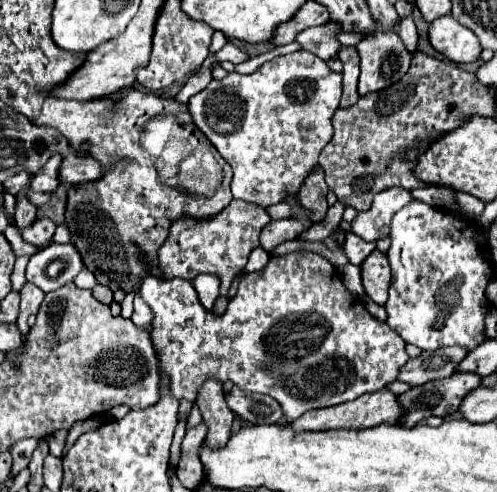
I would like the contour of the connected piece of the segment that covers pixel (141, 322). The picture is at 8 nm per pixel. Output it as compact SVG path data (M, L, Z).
M135 297L133 305L135 305L133 315L131 315L133 323L135 323L137 327L143 327L143 329L149 331L149 329L151 329L151 319L153 319L153 313L151 313L149 305L145 305L145 303L141 301L141 297Z

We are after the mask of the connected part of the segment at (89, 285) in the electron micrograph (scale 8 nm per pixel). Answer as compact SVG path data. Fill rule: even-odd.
M83 269L79 273L79 277L75 277L75 285L81 289L93 289L97 283L97 279L93 277L93 273L89 273L89 269Z

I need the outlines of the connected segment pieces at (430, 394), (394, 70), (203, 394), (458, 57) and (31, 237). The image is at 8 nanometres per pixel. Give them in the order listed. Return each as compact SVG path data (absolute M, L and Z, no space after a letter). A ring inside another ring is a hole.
M453 373L447 379L437 379L419 387L411 387L407 393L397 397L399 405L403 407L403 417L399 425L415 427L431 415L445 417L449 413L455 413L463 397L479 385L481 377L475 373Z
M377 31L357 43L361 57L359 95L381 91L397 83L409 69L413 53L407 51L397 31Z
M213 379L205 381L205 385L199 389L197 407L203 415L203 423L209 427L205 445L209 445L209 449L221 449L221 445L229 441L233 411L227 407L219 381L213 381Z
M451 15L437 17L437 21L429 25L429 43L439 55L455 63L471 63L481 53L475 33L455 21Z
M41 217L41 219L33 221L33 225L27 225L25 229L19 229L19 233L21 233L21 237L23 237L27 243L41 247L41 245L45 245L47 241L51 241L51 237L53 237L53 233L55 233L55 227L57 227L57 225L55 225L51 219Z

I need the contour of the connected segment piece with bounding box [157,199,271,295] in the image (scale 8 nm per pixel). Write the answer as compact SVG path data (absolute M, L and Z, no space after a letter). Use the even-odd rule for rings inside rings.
M233 199L221 213L207 219L179 217L169 229L167 241L157 253L157 269L163 277L181 277L193 281L201 273L211 273L221 279L221 295L227 295L231 281L245 269L249 253L259 245L259 233L269 223L269 215L259 205Z

